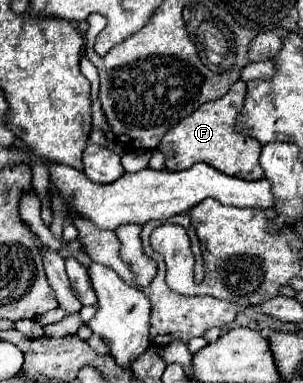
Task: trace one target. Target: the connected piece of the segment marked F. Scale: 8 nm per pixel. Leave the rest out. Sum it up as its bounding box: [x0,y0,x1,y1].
[157,80,263,180]

